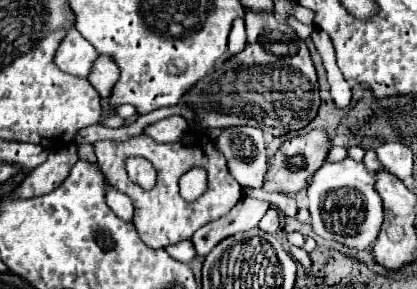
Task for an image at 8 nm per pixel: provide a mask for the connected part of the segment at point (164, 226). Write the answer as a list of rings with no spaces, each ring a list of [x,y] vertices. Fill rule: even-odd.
[[[188,130],[184,134],[184,138],[180,142],[174,142],[174,144],[158,144],[150,136],[146,136],[144,132],[138,136],[132,136],[124,142],[98,140],[98,142],[94,142],[94,150],[96,150],[98,164],[102,166],[102,172],[106,174],[106,184],[112,188],[118,188],[120,192],[124,192],[126,196],[132,198],[134,208],[136,208],[134,226],[138,230],[138,236],[142,238],[142,242],[146,242],[152,248],[166,248],[170,244],[192,238],[192,234],[198,228],[226,216],[236,206],[236,202],[242,198],[242,188],[230,176],[224,154],[216,148],[212,138],[200,130]],[[130,156],[142,156],[148,162],[152,162],[152,166],[158,172],[158,180],[156,180],[154,190],[142,190],[138,184],[134,184],[126,176],[124,162]],[[196,166],[206,170],[208,188],[198,200],[186,202],[178,194],[178,178]],[[114,168],[120,168],[120,178],[114,178]]]

